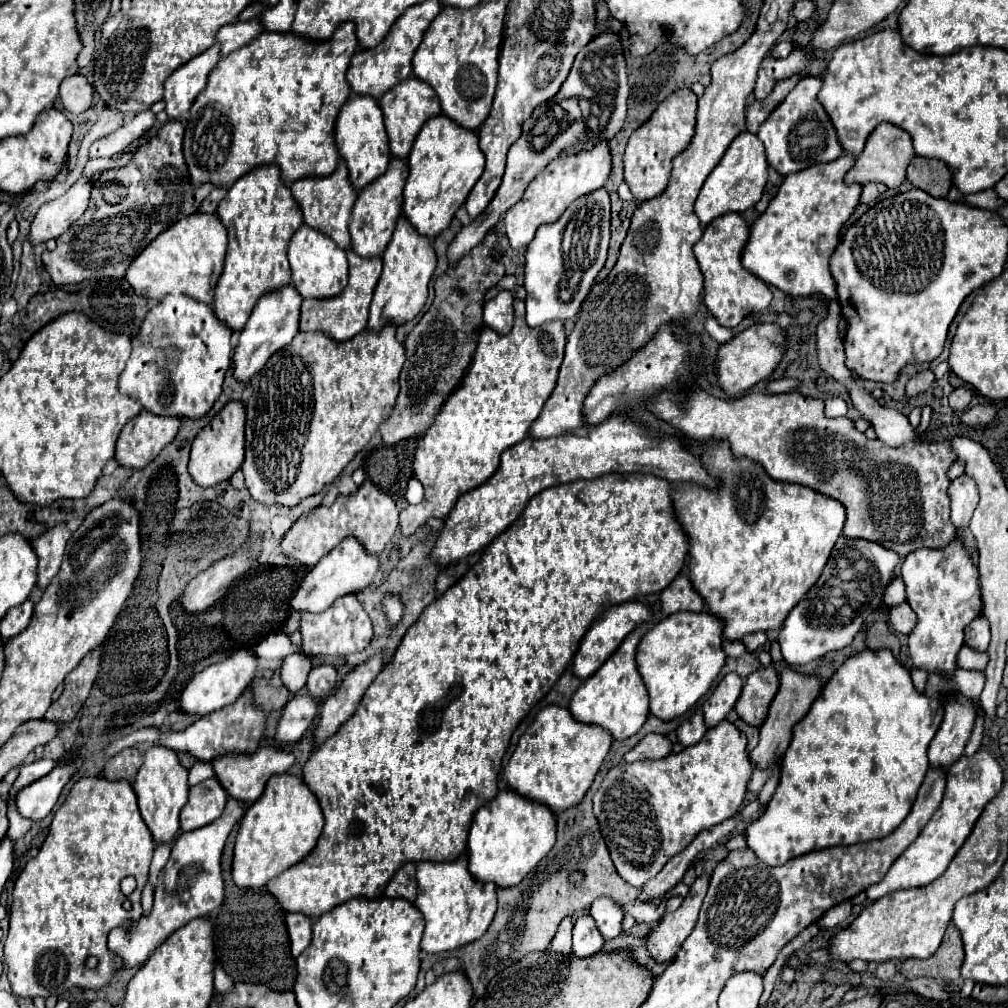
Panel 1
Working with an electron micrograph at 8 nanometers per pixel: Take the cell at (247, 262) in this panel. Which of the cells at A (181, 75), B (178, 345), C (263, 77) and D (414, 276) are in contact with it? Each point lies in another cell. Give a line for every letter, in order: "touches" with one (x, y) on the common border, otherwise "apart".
A: apart
B: touches (218, 318)
C: touches (257, 166)
D: apart

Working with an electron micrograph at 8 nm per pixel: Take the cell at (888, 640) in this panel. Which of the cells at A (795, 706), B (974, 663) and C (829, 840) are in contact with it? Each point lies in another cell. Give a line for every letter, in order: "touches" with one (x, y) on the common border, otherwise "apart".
A: apart
B: apart
C: touches (883, 648)

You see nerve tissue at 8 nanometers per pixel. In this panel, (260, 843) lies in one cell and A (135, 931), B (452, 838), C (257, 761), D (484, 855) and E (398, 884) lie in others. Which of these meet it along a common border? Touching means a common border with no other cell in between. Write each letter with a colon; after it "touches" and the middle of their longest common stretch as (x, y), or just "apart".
A: touches (243, 814)
B: touches (318, 837)
C: touches (265, 786)
D: apart
E: apart

